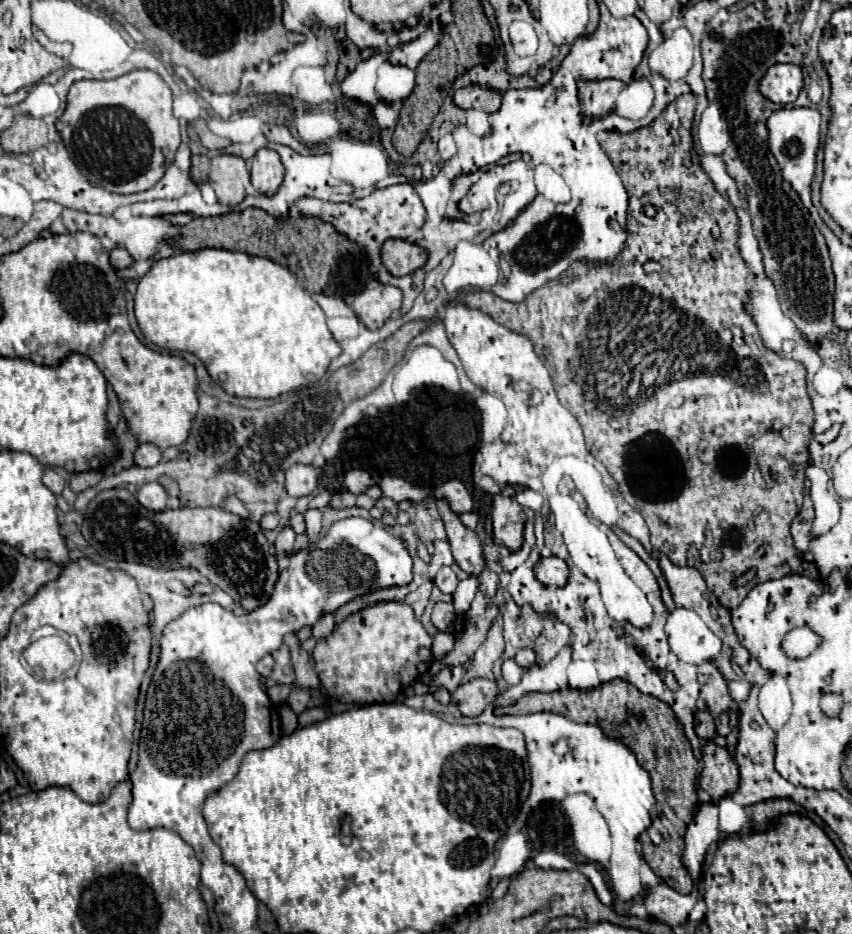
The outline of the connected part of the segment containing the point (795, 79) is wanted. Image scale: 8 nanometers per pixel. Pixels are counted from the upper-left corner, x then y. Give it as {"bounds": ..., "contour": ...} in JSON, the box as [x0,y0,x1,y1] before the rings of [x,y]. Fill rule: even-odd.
{"bounds":[760,65,804,105],"contour":[[[774,65],[764,75],[764,81],[760,83],[760,91],[764,97],[768,97],[776,105],[788,105],[794,103],[798,93],[804,87],[804,73],[800,65]]]}

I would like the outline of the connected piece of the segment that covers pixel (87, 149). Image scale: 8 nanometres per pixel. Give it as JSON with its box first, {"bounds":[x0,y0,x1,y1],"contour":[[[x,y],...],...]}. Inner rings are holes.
{"bounds":[56,71,180,193],"contour":[[[130,71],[110,81],[76,81],[70,87],[68,105],[56,129],[76,165],[84,169],[84,177],[114,193],[138,193],[154,187],[174,161],[180,145],[180,127],[172,113],[172,91],[154,71]],[[132,113],[146,127],[132,127],[128,121]]]}

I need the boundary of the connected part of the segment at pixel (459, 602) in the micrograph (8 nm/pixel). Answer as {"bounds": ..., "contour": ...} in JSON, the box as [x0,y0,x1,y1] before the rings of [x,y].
{"bounds":[454,575,478,615],"contour":[[[468,575],[464,581],[460,581],[456,593],[454,593],[454,609],[456,615],[462,615],[470,609],[470,603],[474,601],[474,595],[478,591],[478,577],[476,575]]]}

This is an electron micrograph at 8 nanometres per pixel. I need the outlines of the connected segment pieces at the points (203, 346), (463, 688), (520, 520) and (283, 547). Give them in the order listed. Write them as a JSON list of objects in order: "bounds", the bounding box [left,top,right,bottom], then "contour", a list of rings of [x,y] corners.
[{"bounds":[134,249,342,399],"contour":[[[228,249],[182,251],[156,261],[138,283],[134,315],[148,341],[170,351],[194,353],[204,361],[214,381],[224,373],[224,391],[236,397],[270,399],[316,383],[326,375],[330,361],[342,353],[326,325],[324,311],[288,267],[268,257]]]},{"bounds":[452,679,500,717],"contour":[[[472,679],[464,685],[460,685],[452,699],[456,701],[458,709],[462,715],[466,717],[478,717],[482,715],[482,711],[496,701],[496,697],[500,695],[500,687],[496,681],[490,679]]]},{"bounds":[492,495,526,551],"contour":[[[496,495],[492,503],[492,527],[496,543],[506,545],[514,551],[520,549],[524,543],[524,525],[526,515],[516,499]]]},{"bounds":[274,525,296,555],"contour":[[[290,525],[282,527],[280,533],[278,533],[278,537],[276,537],[276,543],[274,543],[276,553],[278,553],[278,555],[288,555],[288,553],[292,553],[294,537],[296,537],[296,533],[294,533],[294,529],[292,529]]]}]

